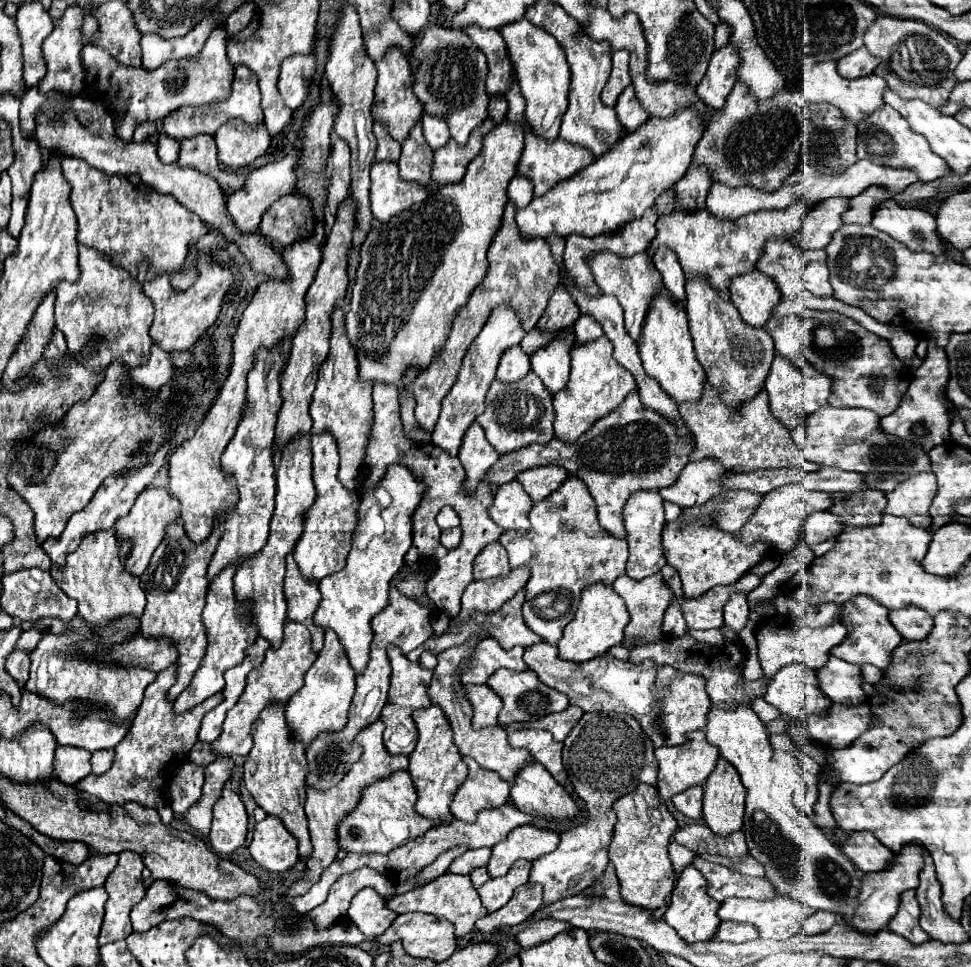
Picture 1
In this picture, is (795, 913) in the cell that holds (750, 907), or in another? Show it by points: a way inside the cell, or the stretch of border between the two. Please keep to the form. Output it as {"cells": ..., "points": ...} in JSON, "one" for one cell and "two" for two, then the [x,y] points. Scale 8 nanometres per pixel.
{"cells":"one","points":[[773,912]]}

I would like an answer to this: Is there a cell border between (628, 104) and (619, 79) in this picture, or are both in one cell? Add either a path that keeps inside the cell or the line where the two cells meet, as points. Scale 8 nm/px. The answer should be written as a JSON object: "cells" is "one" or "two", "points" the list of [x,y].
{"cells":"two","points":[[614,108],[622,91],[632,84]]}

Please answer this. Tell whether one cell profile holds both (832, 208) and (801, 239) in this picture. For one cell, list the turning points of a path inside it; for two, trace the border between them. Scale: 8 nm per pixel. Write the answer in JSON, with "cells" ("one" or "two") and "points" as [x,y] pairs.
{"cells":"one","points":[[816,223]]}

